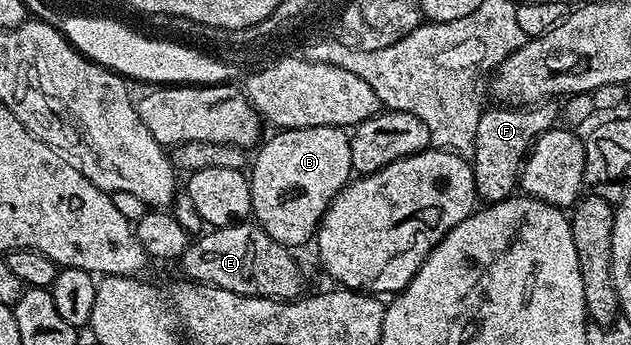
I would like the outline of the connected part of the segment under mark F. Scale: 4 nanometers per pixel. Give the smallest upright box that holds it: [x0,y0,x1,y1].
[470,101,558,204]

